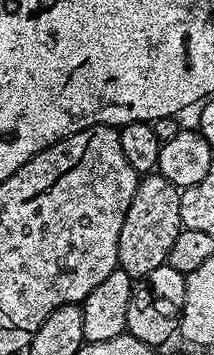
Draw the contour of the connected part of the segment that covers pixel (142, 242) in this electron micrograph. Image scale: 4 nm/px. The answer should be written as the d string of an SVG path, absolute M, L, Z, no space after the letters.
M157 171L145 174L136 187L136 195L132 195L128 215L124 215L124 227L120 227L118 268L131 279L141 279L148 271L156 271L156 267L166 264L168 251L172 251L172 243L182 228L180 190Z

